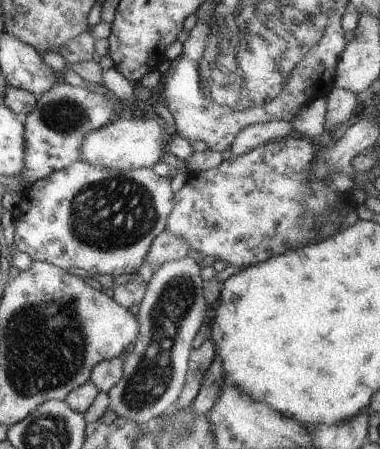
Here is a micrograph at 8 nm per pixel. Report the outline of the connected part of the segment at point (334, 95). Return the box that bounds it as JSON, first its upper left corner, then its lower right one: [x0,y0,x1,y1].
[325,87,363,129]

